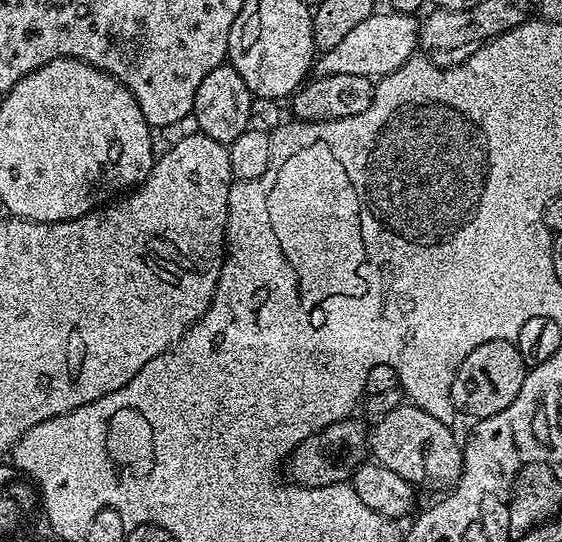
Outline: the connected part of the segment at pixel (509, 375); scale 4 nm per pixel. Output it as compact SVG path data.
M487 341L487 345L471 349L471 353L467 353L467 361L459 365L451 385L453 403L466 416L473 415L474 420L503 413L503 409L507 409L507 405L519 397L519 389L523 389L526 374L527 368L516 342Z

